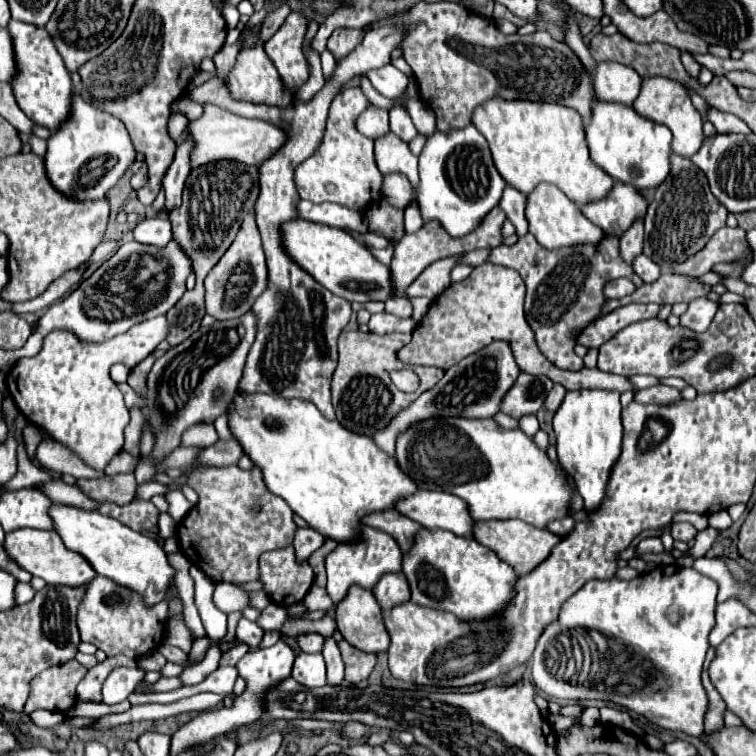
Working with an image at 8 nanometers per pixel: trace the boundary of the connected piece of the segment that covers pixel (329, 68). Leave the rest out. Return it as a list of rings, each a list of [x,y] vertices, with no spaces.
[[[326,49],[321,55],[321,66],[323,70],[323,75],[325,80],[327,80],[333,73],[334,68],[336,66],[335,58],[333,57],[333,54]]]

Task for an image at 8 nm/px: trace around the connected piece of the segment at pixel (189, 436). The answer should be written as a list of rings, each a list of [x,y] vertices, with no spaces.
[[[195,425],[195,429],[189,429],[187,433],[183,433],[183,445],[185,447],[199,447],[199,449],[207,449],[213,443],[217,443],[217,431],[213,425]]]

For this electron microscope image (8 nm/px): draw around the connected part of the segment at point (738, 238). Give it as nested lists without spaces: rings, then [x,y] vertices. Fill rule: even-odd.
[[[723,227],[711,241],[695,253],[695,257],[689,257],[687,261],[673,267],[673,273],[687,275],[687,277],[701,277],[711,271],[717,263],[731,263],[747,257],[749,243],[745,241],[745,231],[741,227]]]

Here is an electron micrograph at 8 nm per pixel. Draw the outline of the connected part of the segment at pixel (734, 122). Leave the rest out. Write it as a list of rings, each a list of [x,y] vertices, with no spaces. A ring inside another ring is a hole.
[[[715,107],[707,109],[707,121],[711,121],[717,129],[717,133],[751,133],[745,121],[741,121],[737,115],[717,111]]]

